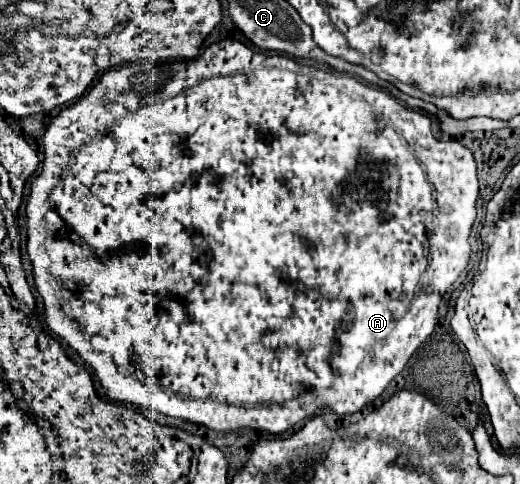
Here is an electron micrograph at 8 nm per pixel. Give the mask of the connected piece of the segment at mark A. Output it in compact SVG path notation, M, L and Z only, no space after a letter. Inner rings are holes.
M224 39L218 43L208 45L196 59L172 59L172 61L142 61L142 63L130 63L124 67L114 67L106 71L100 77L100 83L90 89L86 97L76 101L74 105L62 109L48 125L42 141L44 141L44 167L42 173L34 179L26 215L28 215L28 255L34 267L34 283L38 293L44 299L44 315L48 327L60 335L96 373L100 385L106 391L106 397L112 401L126 401L142 407L156 409L164 415L200 423L212 431L236 431L236 429L254 429L254 431L266 431L266 433L284 433L292 429L298 421L316 417L324 411L330 411L332 415L344 419L362 407L370 405L380 397L380 393L388 387L388 383L406 367L408 359L414 355L414 351L428 339L428 335L434 331L438 324L438 306L448 287L460 277L460 273L466 269L472 257L472 245L470 245L470 231L476 217L476 199L478 199L478 177L476 177L476 161L472 157L472 151L466 149L460 141L448 139L438 141L432 137L432 121L428 115L420 111L412 111L412 108L402 104L381 88L368 87L360 80L346 75L328 73L318 67L310 67L299 63L290 56L284 54L265 54L261 51L252 51L240 41ZM330 293L328 307L322 305L322 295ZM176 391L188 393L188 397L176 397Z

